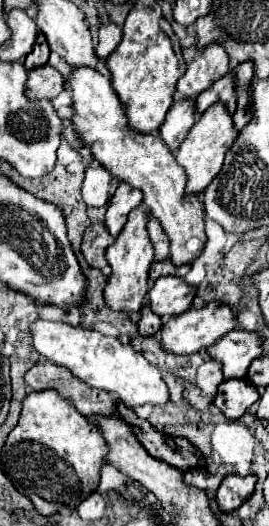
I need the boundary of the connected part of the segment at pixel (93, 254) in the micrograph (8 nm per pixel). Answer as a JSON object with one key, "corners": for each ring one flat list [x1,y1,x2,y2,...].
{"corners":[[90,224,86,228,84,240,82,240,82,254,84,254,86,262,94,268,104,268,108,264,104,258,104,252,114,240,116,238,110,236,110,232,106,230,104,224]]}

